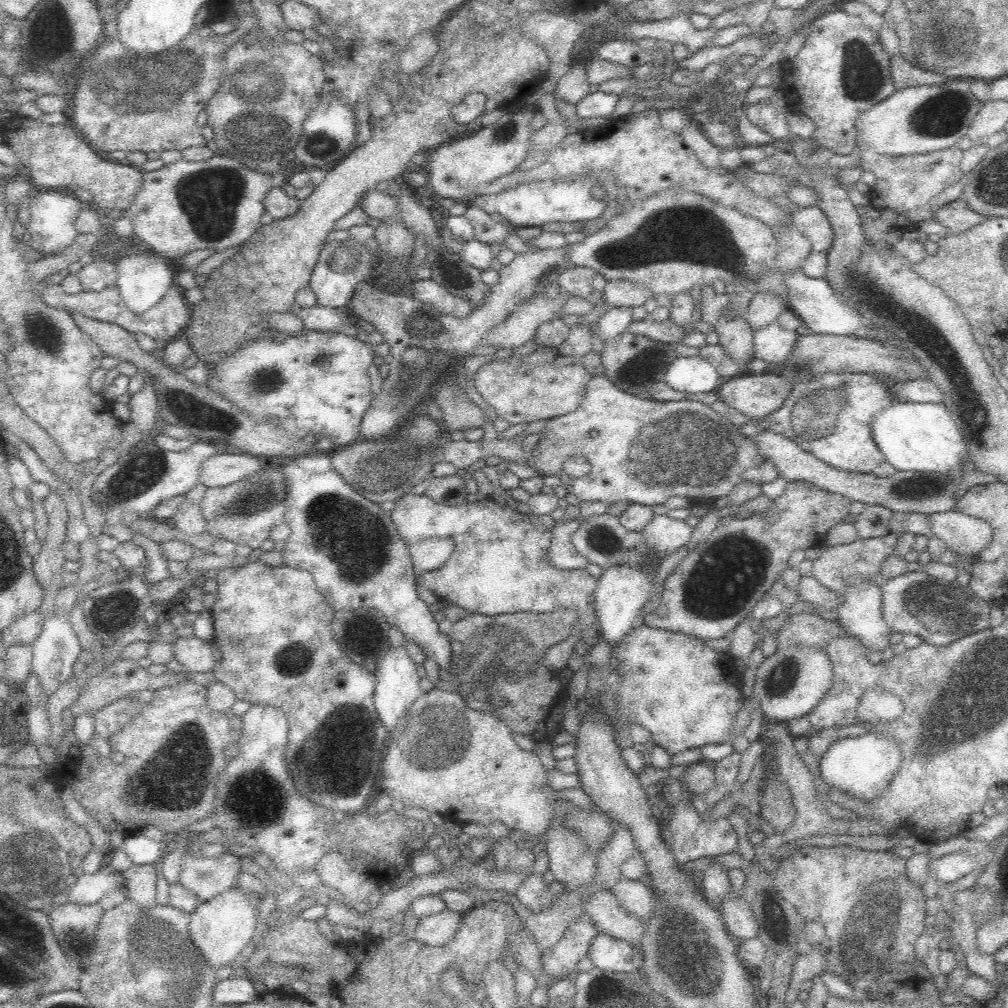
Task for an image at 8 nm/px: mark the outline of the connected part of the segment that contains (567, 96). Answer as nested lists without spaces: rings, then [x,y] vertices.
[[[571,66],[569,72],[558,82],[553,96],[557,102],[575,105],[590,94],[586,66]]]

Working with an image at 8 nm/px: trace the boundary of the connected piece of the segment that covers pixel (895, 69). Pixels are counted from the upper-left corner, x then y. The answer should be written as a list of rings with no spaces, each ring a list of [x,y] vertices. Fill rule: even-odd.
[[[902,54],[894,56],[891,60],[891,74],[896,89],[908,89],[916,86],[942,85],[946,78],[942,74],[934,74],[930,70],[920,70],[918,66],[908,62]]]

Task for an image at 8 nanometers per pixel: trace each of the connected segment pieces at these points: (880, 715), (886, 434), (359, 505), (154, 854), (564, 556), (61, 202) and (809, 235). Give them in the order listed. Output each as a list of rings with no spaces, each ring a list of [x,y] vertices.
[[[874,688],[865,692],[859,701],[857,715],[864,720],[865,724],[866,720],[868,722],[888,722],[902,714],[900,698],[882,688]]]
[[[896,402],[878,414],[872,424],[872,436],[882,450],[884,460],[896,471],[926,472],[942,475],[962,474],[967,470],[968,447],[962,431],[955,423],[946,405]]]
[[[304,456],[294,458],[284,466],[286,478],[288,510],[285,524],[290,527],[290,536],[283,548],[284,565],[307,570],[315,580],[318,590],[334,611],[376,608],[384,619],[404,635],[405,641],[417,644],[427,658],[437,662],[442,668],[450,666],[452,649],[449,636],[438,628],[438,617],[432,616],[428,604],[418,597],[411,555],[407,544],[398,535],[390,513],[380,510],[380,506],[365,498],[336,473],[330,456]]]
[[[127,831],[123,834],[123,850],[134,865],[158,864],[168,844],[165,840],[154,840],[139,831]]]
[[[580,520],[556,521],[551,528],[551,545],[548,550],[550,563],[562,570],[591,569],[588,560],[581,556],[572,545],[571,537],[580,527]]]
[[[40,191],[29,200],[30,218],[25,224],[27,233],[31,236],[28,239],[29,248],[36,250],[38,254],[56,254],[70,246],[78,236],[75,220],[84,205],[74,194],[60,194],[56,191]]]
[[[818,205],[797,208],[792,212],[794,226],[812,243],[811,252],[828,253],[834,240],[832,225]]]

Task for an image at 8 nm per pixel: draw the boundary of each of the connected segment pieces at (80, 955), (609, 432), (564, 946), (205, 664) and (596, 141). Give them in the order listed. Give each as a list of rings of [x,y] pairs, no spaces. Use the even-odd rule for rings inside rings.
[[[69,902],[54,906],[48,914],[62,951],[80,966],[89,962],[96,947],[94,934],[104,911],[98,903],[84,905]]]
[[[601,374],[593,376],[588,380],[586,386],[586,394],[580,402],[580,406],[576,406],[576,410],[568,412],[568,414],[562,414],[560,417],[554,417],[548,419],[546,426],[539,432],[539,441],[537,442],[537,450],[539,453],[533,456],[533,470],[541,476],[551,476],[552,474],[557,475],[562,482],[562,487],[570,492],[572,495],[578,498],[581,502],[597,502],[603,503],[604,505],[613,505],[618,502],[628,502],[632,504],[642,504],[644,506],[650,506],[654,508],[656,505],[664,505],[670,498],[673,497],[684,497],[688,500],[698,498],[706,499],[706,504],[708,502],[714,502],[719,498],[728,496],[730,492],[740,483],[740,482],[754,482],[760,485],[771,483],[779,478],[779,471],[772,461],[766,460],[756,449],[756,441],[753,437],[745,437],[742,432],[730,424],[727,414],[717,414],[710,406],[706,404],[700,404],[696,402],[695,398],[686,397],[684,400],[675,401],[657,401],[652,398],[638,398],[635,394],[630,394],[629,392],[624,392],[620,390],[620,387],[616,387],[614,382],[612,382],[606,375]],[[574,455],[582,455],[584,458],[588,459],[591,464],[591,472],[585,474],[581,478],[572,478],[564,474],[562,471],[563,462],[569,457]]]
[[[578,916],[568,928],[556,946],[542,954],[544,973],[548,974],[548,987],[565,977],[574,976],[578,963],[589,957],[590,946],[599,930],[592,920]]]
[[[198,637],[175,638],[172,643],[173,658],[182,664],[186,672],[208,672],[217,665],[212,642]]]
[[[645,108],[640,114],[630,113],[618,119],[610,119],[608,122],[605,126],[589,127],[586,131],[566,136],[547,160],[534,168],[516,170],[496,178],[495,181],[474,187],[470,199],[464,203],[471,206],[474,194],[483,196],[496,194],[523,183],[522,180],[571,181],[590,171],[601,178],[614,179],[620,192],[622,188],[626,190],[626,198],[621,199],[628,204],[634,204],[648,195],[660,193],[665,188],[678,186],[716,201],[722,206],[738,206],[736,209],[740,209],[744,215],[758,218],[771,227],[782,226],[788,220],[788,209],[783,204],[777,204],[766,196],[750,192],[730,173],[730,170],[721,165],[707,168],[698,161],[696,154],[684,145],[681,134],[666,130],[660,124],[660,110]]]

